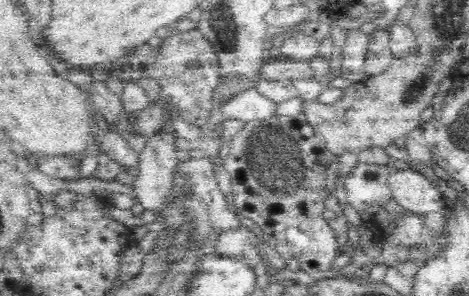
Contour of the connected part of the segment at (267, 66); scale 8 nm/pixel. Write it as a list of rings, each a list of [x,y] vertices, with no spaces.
[[[274,53],[263,57],[262,64],[258,67],[260,80],[281,81],[313,79],[312,68],[308,61],[299,62],[290,60],[282,55]]]

